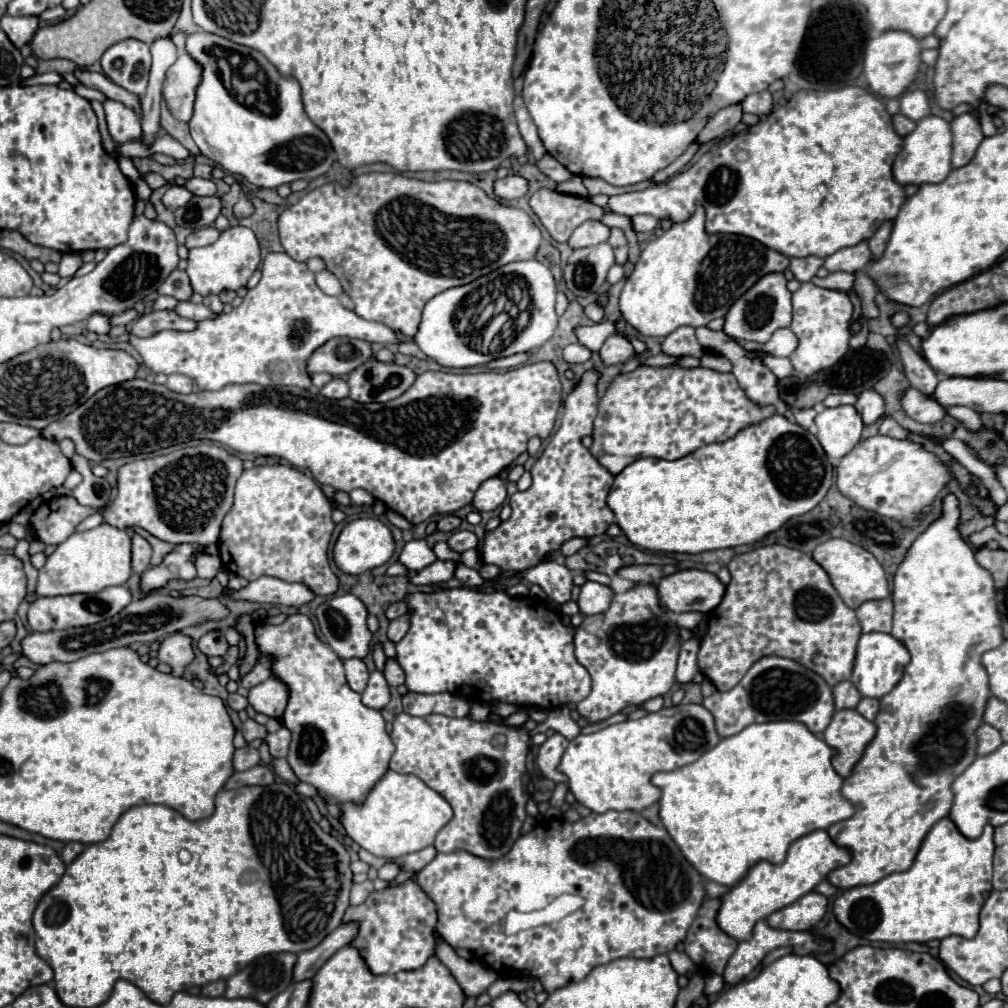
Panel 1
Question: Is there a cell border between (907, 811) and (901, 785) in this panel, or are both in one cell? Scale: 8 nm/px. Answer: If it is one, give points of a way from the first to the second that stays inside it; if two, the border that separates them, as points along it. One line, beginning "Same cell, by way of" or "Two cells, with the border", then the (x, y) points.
Same cell, by way of (910, 810)

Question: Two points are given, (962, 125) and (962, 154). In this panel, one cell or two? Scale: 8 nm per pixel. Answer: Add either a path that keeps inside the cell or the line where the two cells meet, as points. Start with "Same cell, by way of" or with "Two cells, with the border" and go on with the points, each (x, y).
Same cell, by way of (961, 140)

